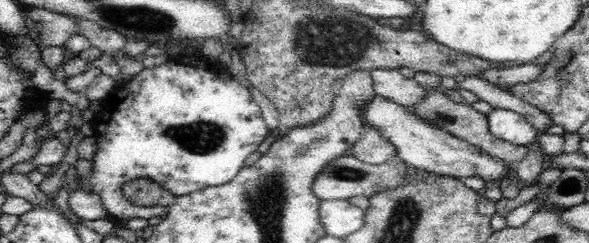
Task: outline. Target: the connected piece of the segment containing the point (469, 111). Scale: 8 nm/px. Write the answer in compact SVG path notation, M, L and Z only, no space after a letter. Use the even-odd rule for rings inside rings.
M427 89L425 100L408 108L411 108L420 117L424 117L432 125L437 125L440 129L446 130L454 137L458 137L458 139L474 145L480 152L490 155L495 161L502 161L503 165L515 166L518 163L522 163L529 154L529 145L511 144L494 137L490 133L488 122L486 121L486 114L474 110L468 103L456 104L454 101L448 99L448 97L445 97L444 94L440 93L440 91Z

